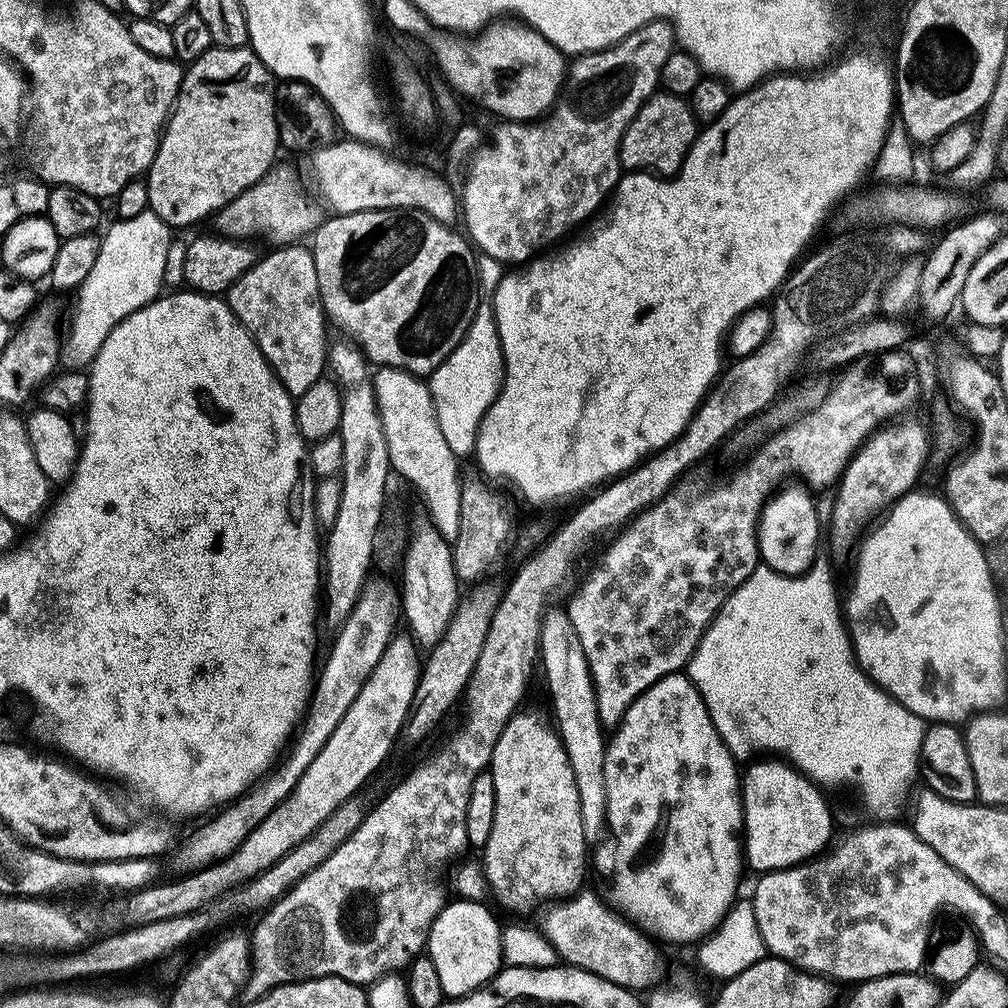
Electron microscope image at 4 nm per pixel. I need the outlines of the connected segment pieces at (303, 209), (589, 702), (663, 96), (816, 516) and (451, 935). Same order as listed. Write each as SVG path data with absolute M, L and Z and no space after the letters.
M283 166L273 168L266 178L262 178L262 182L243 192L237 200L230 202L230 206L216 213L215 231L241 242L252 240L254 236L265 236L272 246L292 246L303 241L300 240L303 236L311 237L322 223L321 205L309 195L302 180L301 184L290 169Z
M553 607L544 615L540 633L540 655L546 672L546 682L552 700L556 726L564 743L582 798L582 828L590 846L607 839L608 799L606 798L605 754L608 740L598 714L595 684L582 640L565 609Z
M657 91L642 106L638 118L630 122L620 151L620 166L625 173L651 172L653 176L671 178L682 170L690 150L696 145L696 137L702 131L696 111L683 96L671 96L669 92Z
M785 487L777 491L776 495L768 501L760 519L762 564L763 567L777 572L779 576L805 576L821 555L820 512L816 509L815 498L812 497L815 495L807 487L799 487Z
M466 899L457 903L449 903L442 910L434 922L426 949L434 966L438 966L442 990L448 998L470 996L479 988L485 988L500 975L505 963L502 924L496 921L496 916L487 908L487 903Z

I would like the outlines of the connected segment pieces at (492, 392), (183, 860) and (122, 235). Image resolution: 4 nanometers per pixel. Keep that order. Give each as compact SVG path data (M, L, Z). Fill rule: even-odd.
M483 254L477 257L477 276L480 279L482 295L479 312L462 346L435 372L428 384L434 398L442 434L445 435L446 442L454 454L462 460L475 453L480 424L490 406L500 396L504 384L504 351L501 349L500 335L497 332L492 298L505 275L505 265L497 259Z
M369 579L364 586L354 610L347 623L339 631L340 638L328 658L328 665L323 665L318 676L318 683L314 688L314 697L302 721L298 735L291 741L286 755L279 761L278 767L271 774L264 777L247 796L235 801L217 820L209 819L205 828L200 828L184 845L177 847L174 852L176 864L189 873L201 872L221 860L233 856L242 846L242 842L252 833L271 812L276 811L294 794L298 782L314 766L314 758L322 754L326 742L334 738L334 730L346 718L350 706L358 702L358 694L366 686L370 674L382 662L386 650L397 635L396 623L402 620L402 600L384 580ZM228 812L228 813L227 813ZM212 820L212 821L211 821Z
M143 210L137 216L132 216L129 220L120 220L108 233L103 233L100 242L100 253L98 263L90 273L90 278L78 289L80 301L76 304L76 344L80 348L88 347L92 354L99 352L106 342L106 338L130 314L150 306L155 300L161 299L165 291L164 279L168 276L168 259L172 256L172 236L174 230L158 214L150 210Z

